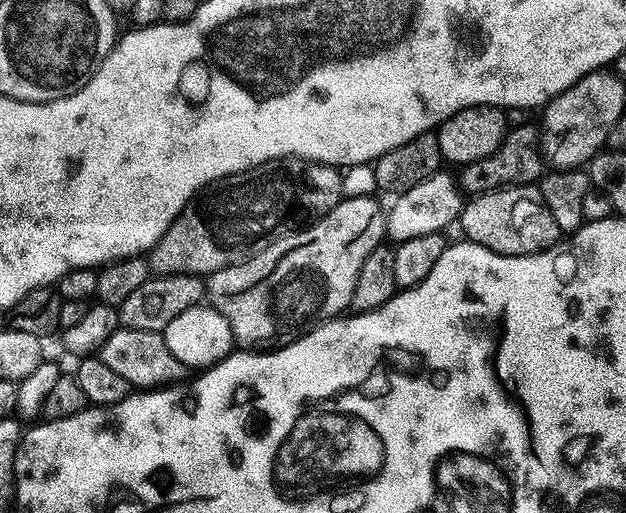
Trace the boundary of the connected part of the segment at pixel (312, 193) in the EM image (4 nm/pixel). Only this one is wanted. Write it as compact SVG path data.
M286 156L283 160L272 160L266 164L255 166L251 170L243 170L239 174L225 176L222 180L217 180L215 183L202 188L193 199L187 202L187 206L178 214L175 218L175 222L171 222L171 226L165 231L163 238L159 238L157 245L147 254L149 271L159 276L196 276L198 278L205 278L208 277L210 272L218 272L227 266L243 262L247 258L259 254L259 250L263 250L271 242L275 242L281 236L287 236L291 232L296 232L298 228L325 217L325 215L343 199L341 178L342 173L338 171L334 165L316 164L313 160L301 160L298 156Z

